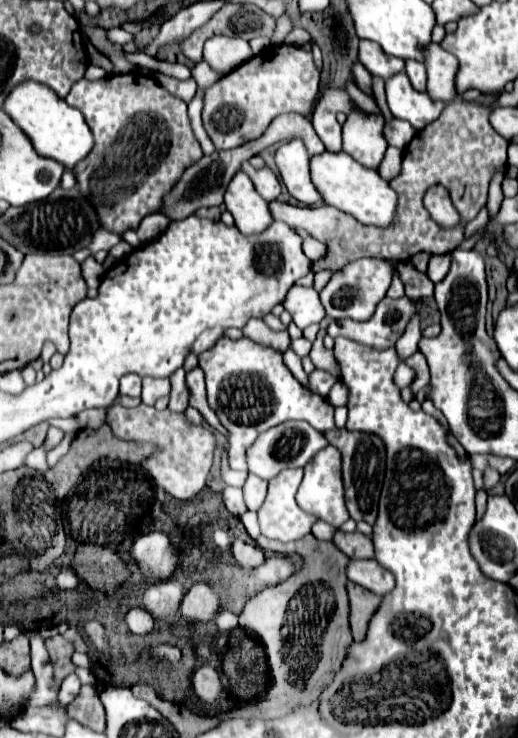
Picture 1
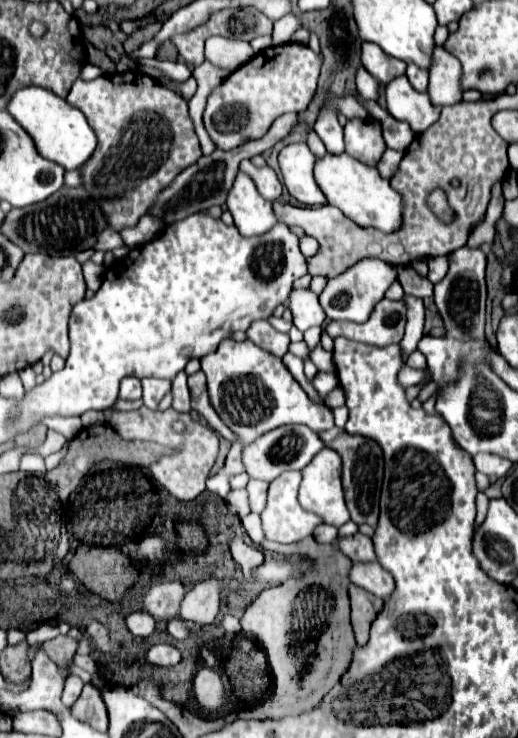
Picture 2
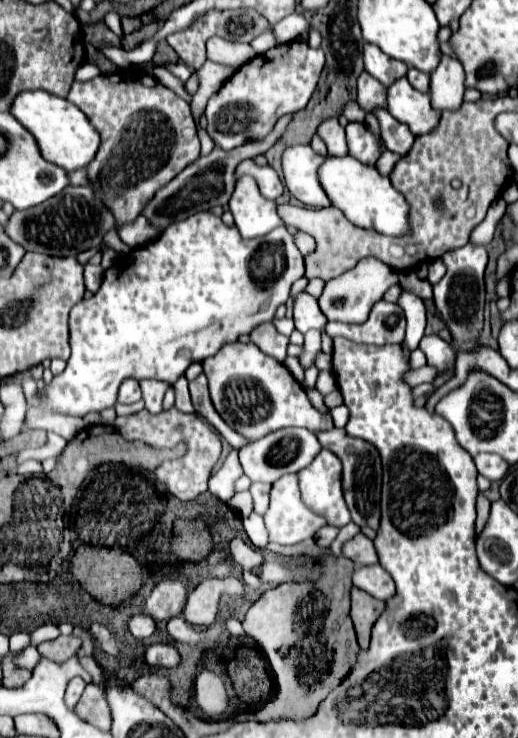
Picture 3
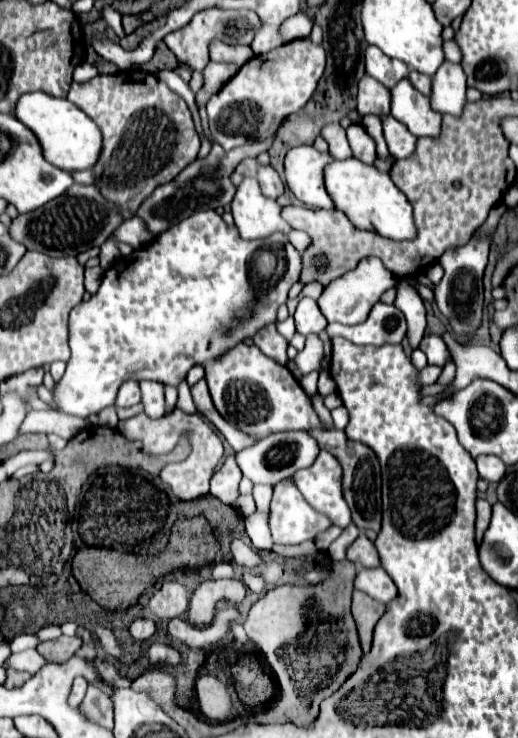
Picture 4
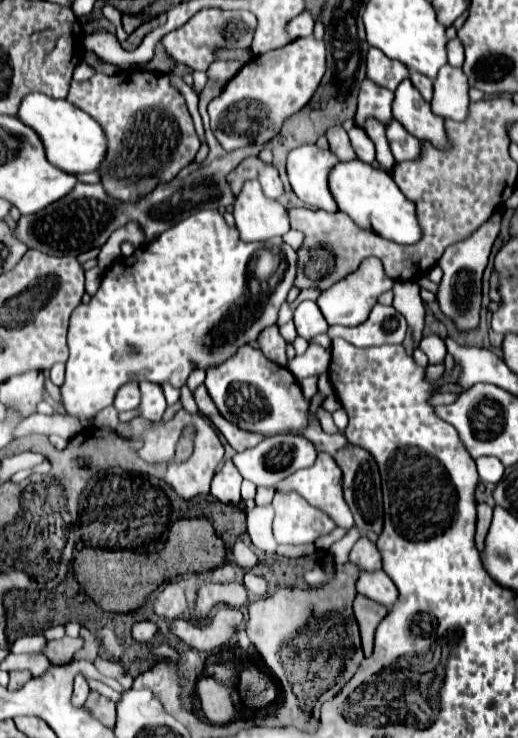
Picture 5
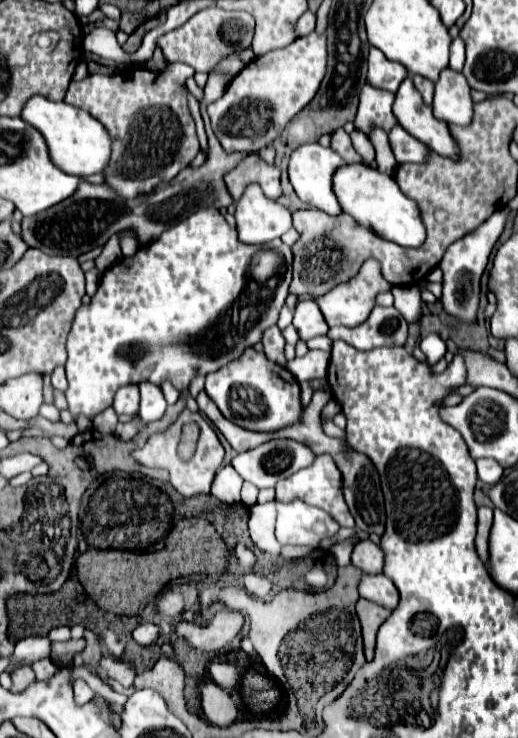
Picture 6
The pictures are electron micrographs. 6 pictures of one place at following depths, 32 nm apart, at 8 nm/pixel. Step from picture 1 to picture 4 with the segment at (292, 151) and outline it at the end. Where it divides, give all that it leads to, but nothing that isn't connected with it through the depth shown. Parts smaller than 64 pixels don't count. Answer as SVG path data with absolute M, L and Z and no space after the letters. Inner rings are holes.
M312 146L290 148L284 156L286 184L290 192L310 208L334 208L322 180L322 170L330 160L334 160L330 154L316 152Z

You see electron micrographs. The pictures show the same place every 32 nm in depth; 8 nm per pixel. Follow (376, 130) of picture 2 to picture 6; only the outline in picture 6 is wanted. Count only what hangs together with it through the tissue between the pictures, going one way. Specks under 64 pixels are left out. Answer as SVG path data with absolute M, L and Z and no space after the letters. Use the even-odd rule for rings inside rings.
M354 130L354 132L350 134L350 138L352 138L354 150L362 156L362 160L364 160L366 164L370 164L370 162L374 160L374 146L372 146L370 138L364 136L360 130Z

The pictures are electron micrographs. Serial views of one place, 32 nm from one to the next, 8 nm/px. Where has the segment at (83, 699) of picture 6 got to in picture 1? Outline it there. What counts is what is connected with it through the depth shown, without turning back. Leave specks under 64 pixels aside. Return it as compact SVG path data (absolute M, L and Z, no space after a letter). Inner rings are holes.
M68 674L68 676L62 680L62 684L60 684L60 696L58 696L58 700L60 700L62 704L72 702L72 698L78 694L80 686L82 686L82 684L80 684L78 676L76 676L76 674Z

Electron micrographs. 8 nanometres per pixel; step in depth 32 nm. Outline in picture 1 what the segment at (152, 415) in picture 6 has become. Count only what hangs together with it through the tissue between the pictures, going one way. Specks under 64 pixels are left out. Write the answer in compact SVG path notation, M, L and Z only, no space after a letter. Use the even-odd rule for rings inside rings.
M144 378L142 380L142 402L148 406L154 406L154 402L160 396L170 394L170 382L168 378Z

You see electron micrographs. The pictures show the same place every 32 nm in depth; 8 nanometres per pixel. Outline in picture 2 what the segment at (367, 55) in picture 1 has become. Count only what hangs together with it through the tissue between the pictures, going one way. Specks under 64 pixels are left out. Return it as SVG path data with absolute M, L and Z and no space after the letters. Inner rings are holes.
M362 42L362 66L382 84L388 84L388 80L406 72L404 60L384 54L382 48L372 42Z

